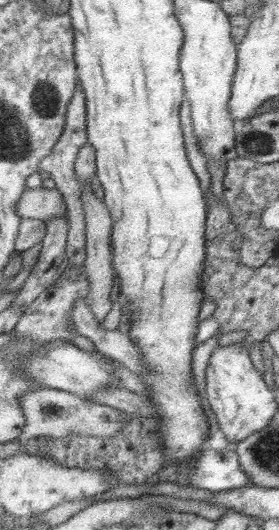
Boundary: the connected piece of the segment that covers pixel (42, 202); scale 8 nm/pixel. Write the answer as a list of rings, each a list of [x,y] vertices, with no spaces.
[[[30,189],[21,198],[17,211],[23,219],[41,219],[51,222],[57,216],[70,218],[69,205],[65,195],[59,189]]]

